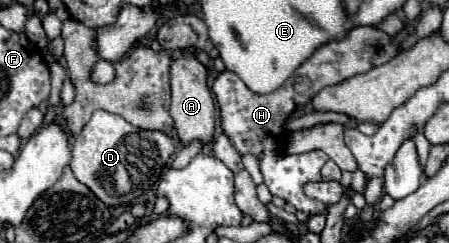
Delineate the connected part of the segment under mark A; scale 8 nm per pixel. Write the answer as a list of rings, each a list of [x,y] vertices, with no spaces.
[[[189,48],[185,56],[179,60],[173,60],[171,64],[171,106],[169,114],[175,122],[175,130],[179,136],[179,142],[191,144],[193,140],[199,140],[201,144],[209,144],[213,140],[215,132],[215,102],[207,88],[207,70],[203,64],[195,60],[195,50]]]

